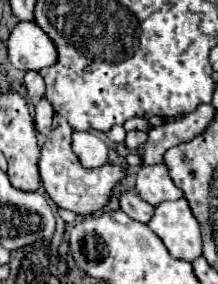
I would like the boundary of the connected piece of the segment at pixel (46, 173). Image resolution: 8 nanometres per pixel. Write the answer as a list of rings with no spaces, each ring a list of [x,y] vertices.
[[[54,112],[52,132],[44,140],[44,146],[40,150],[40,162],[38,162],[40,178],[42,178],[42,186],[44,186],[46,194],[60,208],[66,208],[66,210],[80,214],[80,216],[90,216],[108,204],[114,186],[128,176],[128,170],[124,166],[116,166],[111,163],[106,163],[101,168],[82,168],[76,154],[72,152],[72,132],[74,130],[64,120],[64,116],[56,116],[56,112]]]

